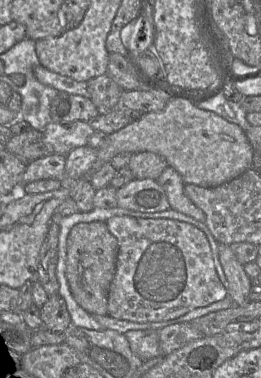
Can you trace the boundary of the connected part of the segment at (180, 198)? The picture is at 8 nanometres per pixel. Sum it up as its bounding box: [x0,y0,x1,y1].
[156,166,206,223]

